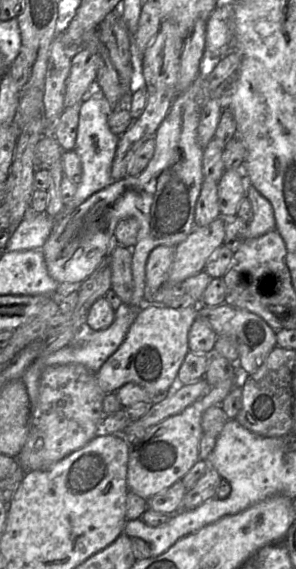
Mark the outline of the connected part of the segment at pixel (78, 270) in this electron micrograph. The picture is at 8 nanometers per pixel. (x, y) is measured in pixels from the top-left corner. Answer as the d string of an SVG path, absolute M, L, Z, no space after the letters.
M199 77L186 91L178 93L172 105L159 125L155 137L155 151L147 167L138 175L125 176L119 181L92 194L86 201L69 211L64 212L57 220L51 235L45 242L42 252L50 276L60 285L83 282L106 257L114 242L114 232L118 222L129 216L135 217L140 229L132 252L133 296L127 306L144 305L145 269L150 252L160 245L176 247L192 232L195 223L195 207L204 180L202 161L203 149L198 143L198 126L204 107L204 94Z

